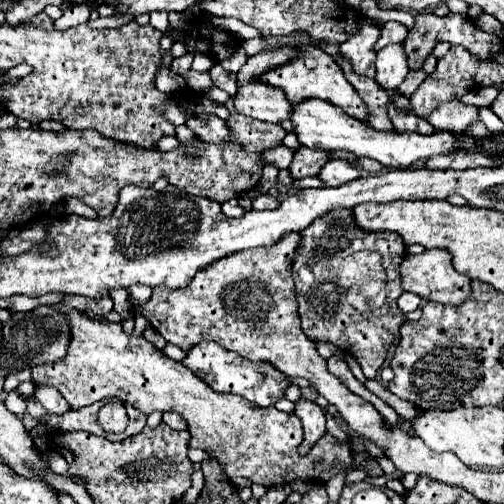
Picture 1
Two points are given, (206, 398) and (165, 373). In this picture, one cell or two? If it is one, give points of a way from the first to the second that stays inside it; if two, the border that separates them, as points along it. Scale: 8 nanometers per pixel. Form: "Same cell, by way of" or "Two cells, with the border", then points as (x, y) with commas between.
Same cell, by way of (186, 386)

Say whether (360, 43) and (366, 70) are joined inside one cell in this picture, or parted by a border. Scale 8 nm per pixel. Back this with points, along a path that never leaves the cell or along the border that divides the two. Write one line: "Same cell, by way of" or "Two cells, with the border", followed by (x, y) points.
Same cell, by way of (364, 61)

